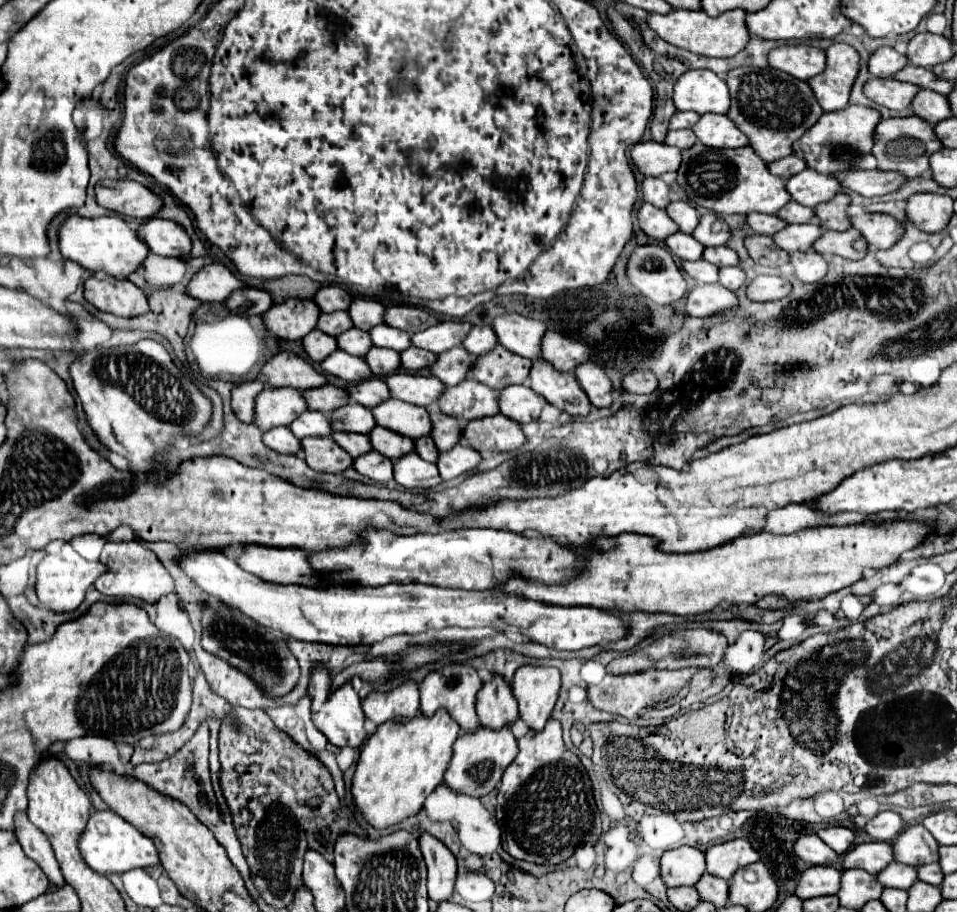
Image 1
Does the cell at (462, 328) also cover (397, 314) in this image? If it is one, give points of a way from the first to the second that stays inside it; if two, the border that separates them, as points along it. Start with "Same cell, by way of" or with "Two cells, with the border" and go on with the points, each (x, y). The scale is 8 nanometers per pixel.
Two cells, with the border (411, 334), (419, 333), (420, 331), (425, 331), (426, 329), (429, 329), (430, 327), (437, 325), (440, 322), (440, 319)

